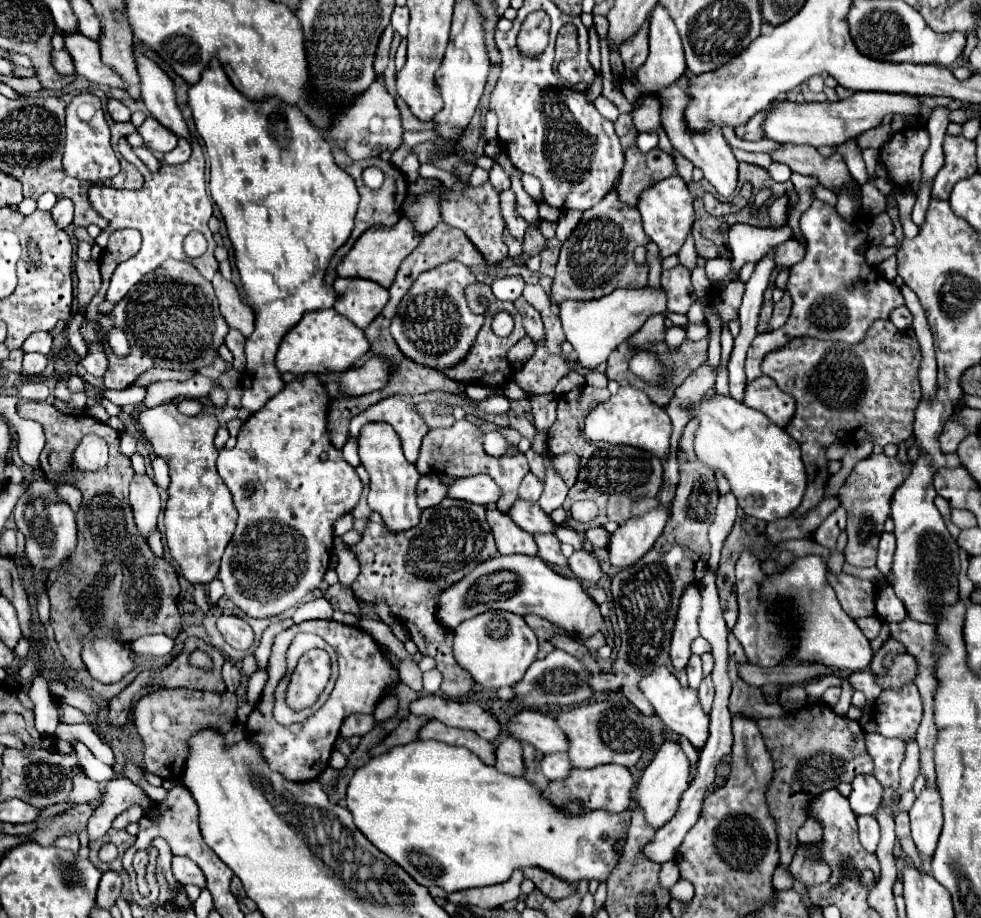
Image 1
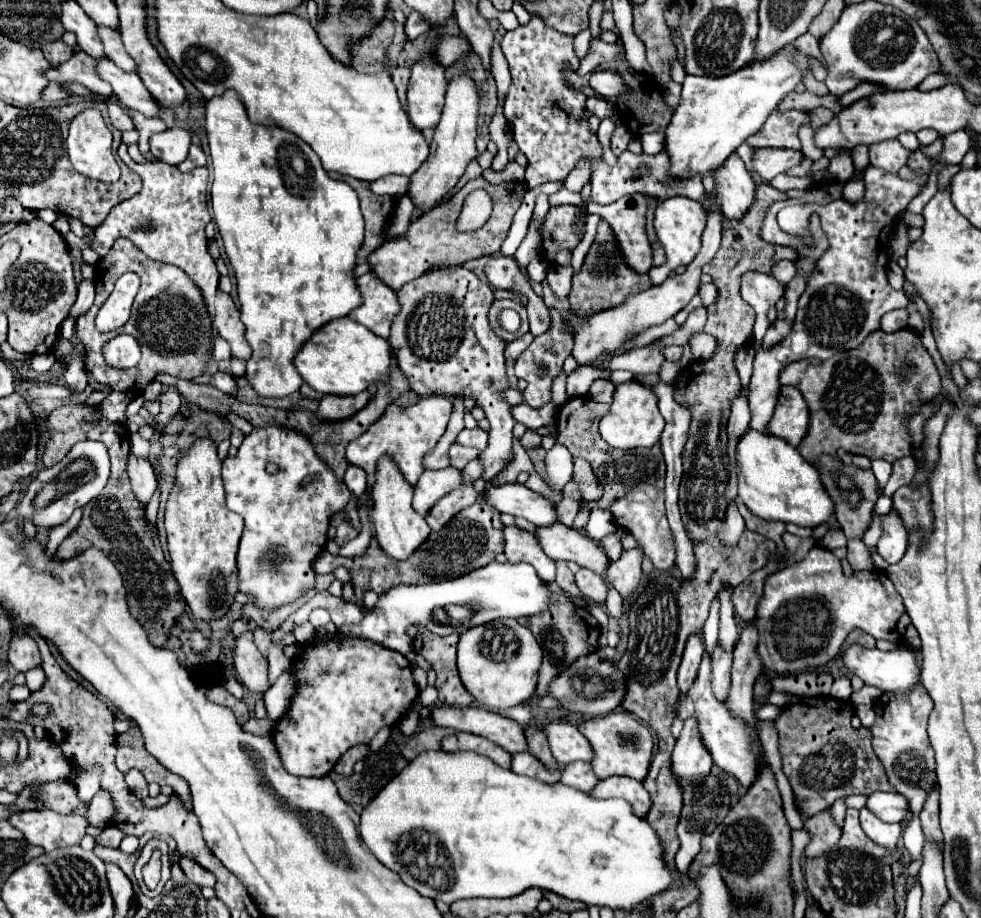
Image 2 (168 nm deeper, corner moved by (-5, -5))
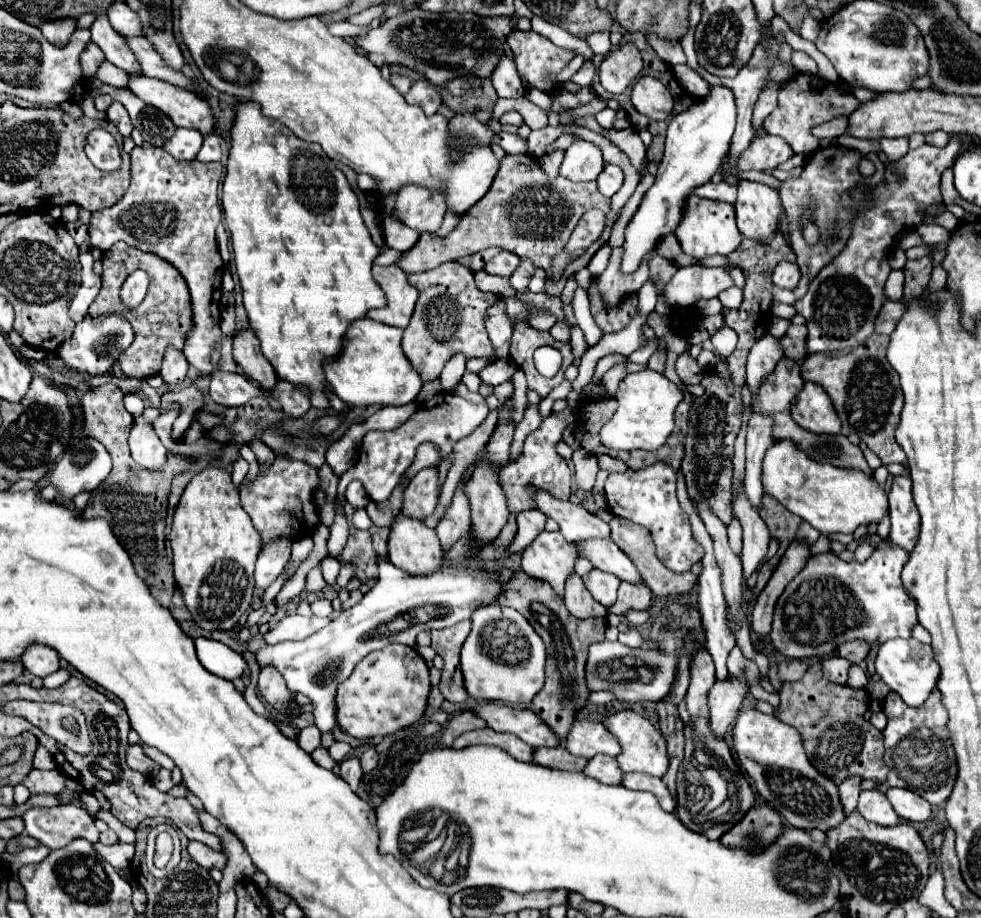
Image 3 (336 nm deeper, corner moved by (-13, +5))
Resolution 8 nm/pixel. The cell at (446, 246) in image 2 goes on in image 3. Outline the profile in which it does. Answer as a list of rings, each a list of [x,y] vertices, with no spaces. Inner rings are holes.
[[[507,155],[501,161],[499,173],[493,179],[491,189],[487,195],[477,201],[457,223],[457,227],[447,237],[437,237],[431,233],[423,233],[415,247],[401,253],[397,265],[401,271],[409,273],[421,273],[439,267],[445,261],[459,261],[463,257],[471,257],[487,247],[501,247],[505,251],[513,251],[519,257],[531,257],[535,267],[543,267],[549,273],[549,285],[545,287],[545,293],[549,295],[561,295],[565,287],[565,275],[573,275],[579,269],[583,269],[593,253],[609,239],[611,227],[615,223],[617,215],[609,213],[609,199],[605,199],[599,191],[595,181],[591,183],[573,183],[569,179],[557,177],[555,181],[549,181],[543,173],[539,161],[533,155]],[[589,209],[601,209],[607,213],[607,225],[605,225],[605,239],[597,239],[595,247],[589,247],[585,255],[575,259],[565,267],[565,273],[561,279],[553,279],[551,265],[553,257],[561,253],[569,241],[571,231],[575,229],[581,215]]]

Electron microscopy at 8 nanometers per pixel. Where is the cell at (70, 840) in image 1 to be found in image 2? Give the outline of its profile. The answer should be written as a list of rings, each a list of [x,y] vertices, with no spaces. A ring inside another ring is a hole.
[[[55,811],[13,813],[9,823],[17,827],[31,845],[39,845],[45,851],[79,845],[89,825],[81,815],[61,815]]]

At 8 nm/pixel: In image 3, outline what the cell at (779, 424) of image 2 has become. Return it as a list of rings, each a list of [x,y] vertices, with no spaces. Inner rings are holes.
[[[811,381],[803,385],[799,395],[791,403],[791,417],[797,425],[811,433],[837,435],[841,429],[841,421],[833,411],[829,397],[817,383]]]

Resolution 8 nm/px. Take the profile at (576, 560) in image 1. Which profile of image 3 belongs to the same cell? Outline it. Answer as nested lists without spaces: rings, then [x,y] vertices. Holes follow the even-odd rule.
[[[591,569],[587,575],[583,575],[583,583],[591,591],[591,595],[605,607],[611,607],[617,601],[617,589],[621,583],[617,577],[599,569]]]

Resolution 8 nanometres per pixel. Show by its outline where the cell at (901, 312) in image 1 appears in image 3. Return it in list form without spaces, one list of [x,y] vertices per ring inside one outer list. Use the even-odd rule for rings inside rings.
[[[887,301],[885,307],[881,309],[881,315],[877,317],[877,327],[875,333],[891,335],[899,323],[899,319],[905,313],[905,303],[903,301]]]

